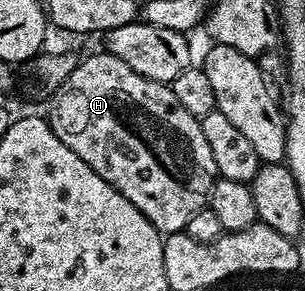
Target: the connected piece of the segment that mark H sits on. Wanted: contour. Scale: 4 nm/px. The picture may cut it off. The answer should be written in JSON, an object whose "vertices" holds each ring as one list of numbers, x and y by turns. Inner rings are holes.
{"vertices":[[99,51,87,61,86,58,79,60,68,79,54,92,50,107,48,120,60,143,76,151,92,171,99,173,113,189,120,190,159,233,183,232,188,219,192,219,196,211,207,208,218,177,216,163,208,148,208,139,204,139,201,120,180,107,180,99,176,99,169,84,137,74,127,63]]}

